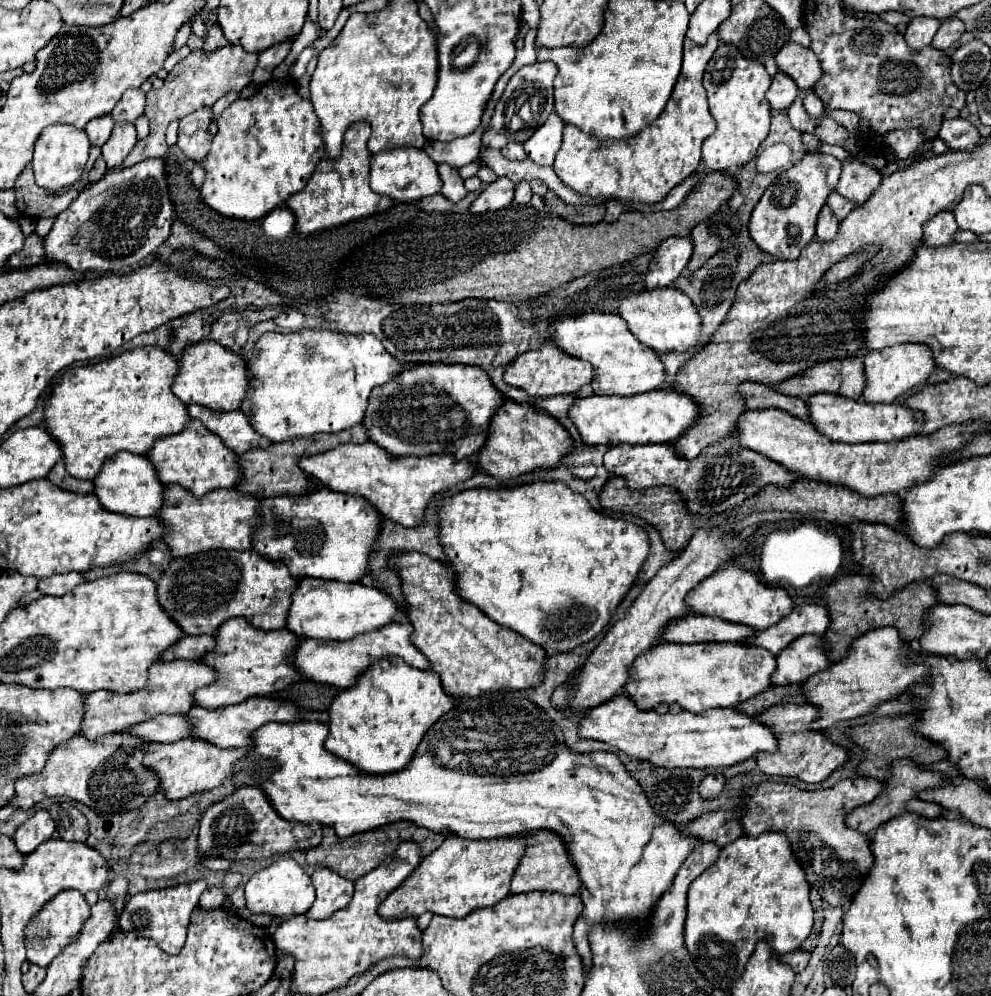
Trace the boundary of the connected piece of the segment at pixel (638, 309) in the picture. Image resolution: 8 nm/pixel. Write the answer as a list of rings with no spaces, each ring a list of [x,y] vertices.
[[[667,286],[653,292],[639,292],[621,300],[619,306],[621,318],[627,322],[629,330],[649,348],[659,354],[667,352],[693,352],[699,348],[699,338],[703,330],[703,322],[699,318],[699,310],[691,302],[687,294],[681,290]]]

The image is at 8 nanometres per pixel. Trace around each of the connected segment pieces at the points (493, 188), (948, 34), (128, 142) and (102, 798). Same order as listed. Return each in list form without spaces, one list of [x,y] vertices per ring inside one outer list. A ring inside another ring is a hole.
[[[501,176],[497,178],[495,182],[491,182],[479,196],[477,200],[469,206],[469,212],[471,214],[489,214],[489,212],[497,212],[497,210],[503,210],[511,204],[513,200],[513,190],[515,190],[515,184]]]
[[[957,18],[943,20],[939,32],[935,34],[935,38],[933,38],[933,42],[931,42],[931,46],[937,48],[937,50],[947,50],[951,44],[959,42],[959,38],[961,38],[963,34],[965,34],[963,22],[959,22]]]
[[[115,126],[111,138],[101,148],[103,150],[103,158],[107,162],[107,168],[113,170],[115,166],[117,168],[123,166],[123,160],[135,148],[135,144],[137,144],[135,126]]]
[[[117,732],[99,740],[87,740],[83,734],[77,734],[71,742],[63,742],[51,752],[49,762],[39,774],[19,778],[15,788],[17,798],[13,804],[29,810],[45,798],[69,796],[97,814],[121,814],[143,808],[151,796],[161,790],[159,776],[143,764],[149,744],[151,742],[129,732]]]

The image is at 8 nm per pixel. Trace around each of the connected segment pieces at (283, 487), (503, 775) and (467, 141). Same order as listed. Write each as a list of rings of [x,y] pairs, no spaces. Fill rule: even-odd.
[[[353,426],[351,430],[343,430],[339,434],[315,434],[311,438],[295,438],[291,442],[281,442],[281,444],[277,444],[279,446],[277,450],[275,450],[273,444],[265,450],[249,450],[247,454],[239,456],[243,480],[239,482],[237,490],[253,494],[257,498],[275,498],[275,496],[283,496],[283,494],[289,494],[291,498],[307,496],[307,492],[309,492],[307,488],[311,486],[311,482],[305,476],[305,472],[299,468],[301,458],[331,450],[331,448],[335,448],[339,444],[345,444],[345,442],[361,444],[361,442],[367,442],[367,440],[369,440],[367,428],[365,426]]]
[[[503,692],[459,700],[459,704],[443,714],[443,718],[439,718],[423,736],[411,764],[399,774],[387,774],[387,778],[367,778],[367,774],[359,774],[359,770],[335,758],[325,750],[327,736],[329,728],[325,724],[309,720],[271,722],[261,726],[255,732],[251,754],[235,766],[235,786],[259,786],[285,820],[327,824],[335,828],[339,838],[367,832],[395,820],[411,820],[417,826],[435,832],[449,830],[471,840],[515,836],[541,828],[555,830],[567,842],[583,882],[585,908],[581,918],[575,922],[573,942],[587,970],[591,968],[591,928],[637,926],[641,932],[647,930],[657,902],[673,886],[677,870],[699,842],[695,836],[685,836],[675,822],[655,814],[645,790],[617,754],[577,754],[569,750],[561,726],[551,720],[549,712],[543,712],[525,696]]]
[[[479,126],[479,130],[475,130],[475,134],[471,134],[471,138],[459,138],[449,144],[427,142],[427,146],[423,146],[423,150],[437,164],[449,164],[449,166],[461,168],[461,166],[477,160],[479,150],[481,150],[481,134],[483,134],[483,126]]]

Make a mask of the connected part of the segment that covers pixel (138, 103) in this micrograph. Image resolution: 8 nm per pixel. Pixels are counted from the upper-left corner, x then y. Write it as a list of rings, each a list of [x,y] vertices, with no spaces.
[[[133,88],[127,90],[119,100],[119,104],[111,110],[111,118],[115,120],[115,124],[133,124],[143,114],[143,108],[145,108],[145,92],[141,88]]]

